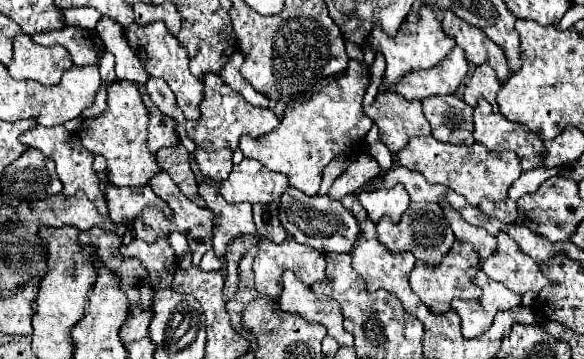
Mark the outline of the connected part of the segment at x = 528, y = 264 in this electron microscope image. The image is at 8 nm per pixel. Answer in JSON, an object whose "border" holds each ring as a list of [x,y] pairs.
{"border":[[[500,232],[496,238],[498,238],[496,254],[482,262],[482,270],[492,280],[502,282],[508,290],[512,290],[516,294],[540,292],[548,284],[540,266],[532,258],[528,258],[508,238],[508,234]]]}

